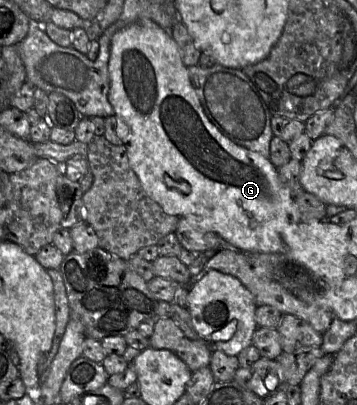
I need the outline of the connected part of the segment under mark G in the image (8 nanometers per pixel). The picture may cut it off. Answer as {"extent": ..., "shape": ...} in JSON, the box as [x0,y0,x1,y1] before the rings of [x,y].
{"extent":[108,19,306,253],"shape":[[[138,19],[137,22],[119,29],[111,38],[108,72],[110,78],[108,101],[112,105],[114,115],[117,119],[124,122],[127,126],[128,135],[126,147],[129,164],[137,175],[146,194],[157,202],[169,215],[195,219],[200,227],[217,233],[228,243],[244,253],[284,253],[285,243],[282,237],[284,223],[296,224],[298,222],[306,222],[301,217],[301,212],[295,203],[295,199],[282,182],[277,168],[273,166],[268,158],[258,152],[250,151],[238,145],[237,142],[208,120],[198,95],[190,81],[188,68],[182,62],[178,45],[171,37],[170,33],[159,27],[150,19]]]}

